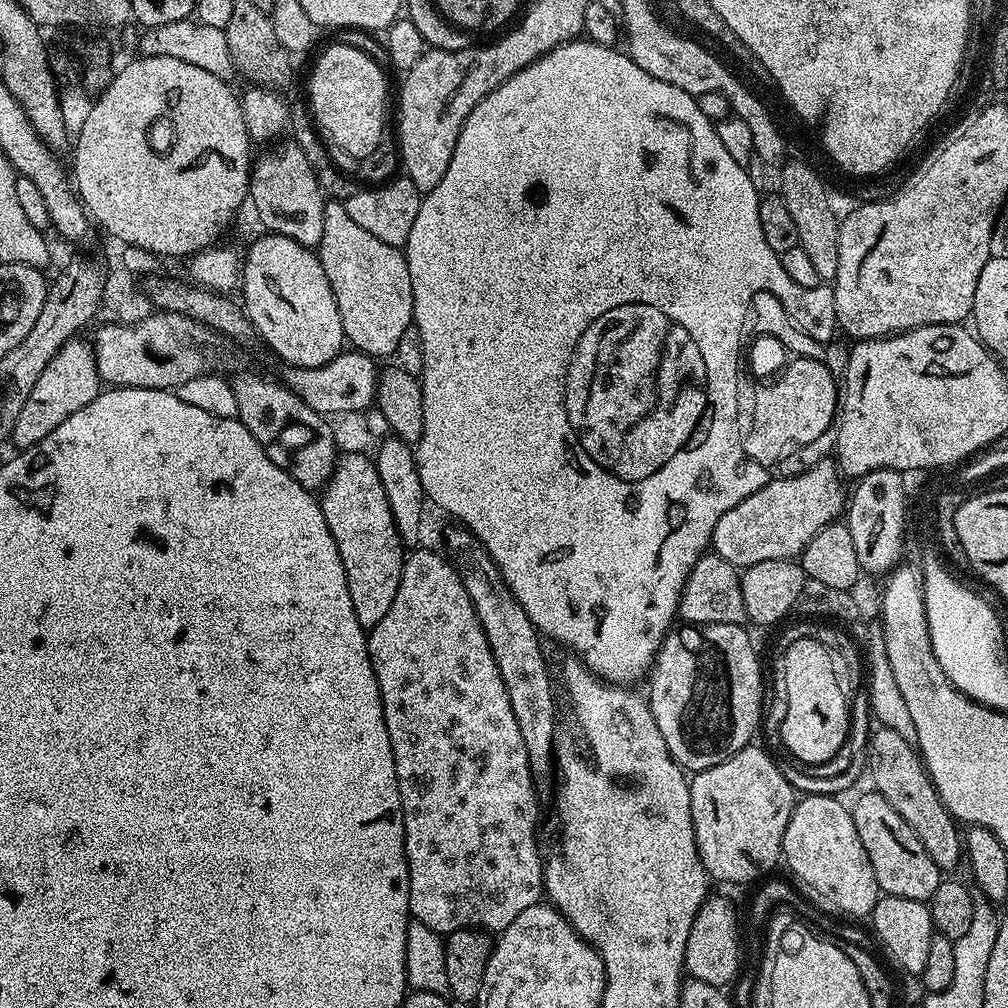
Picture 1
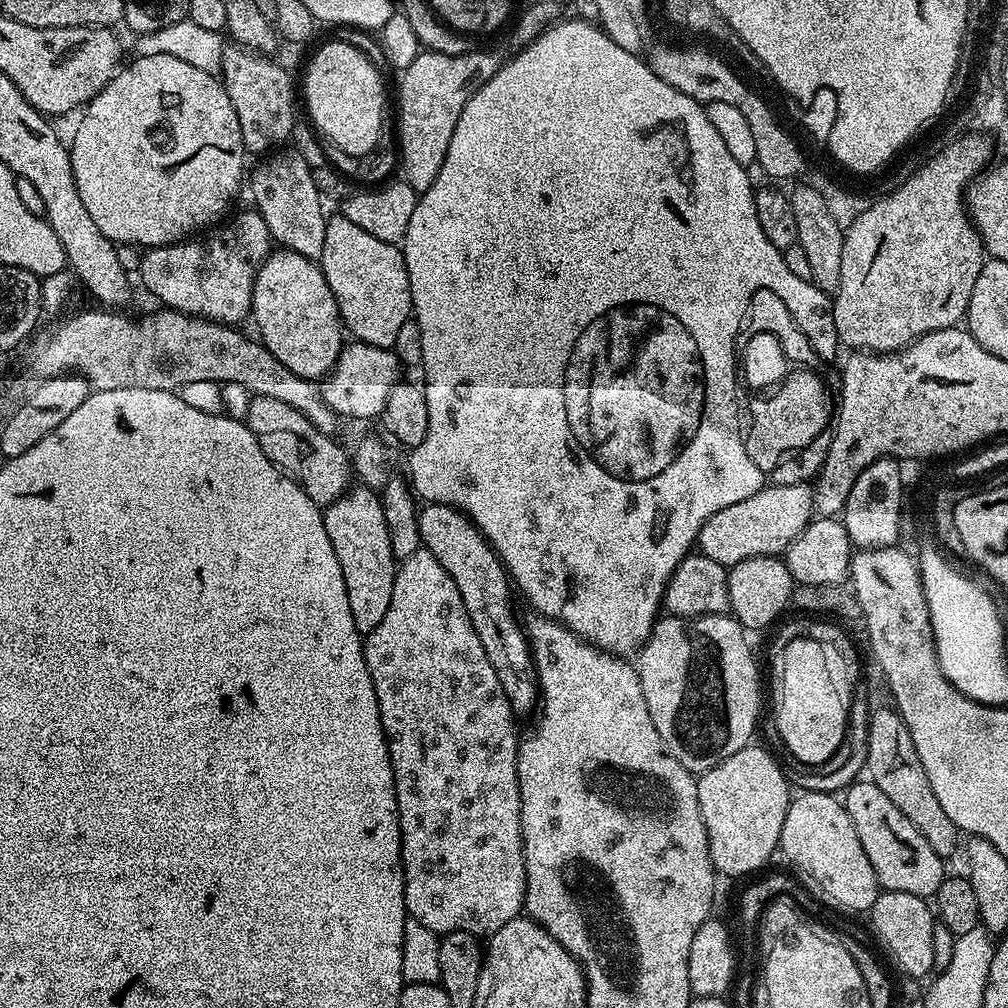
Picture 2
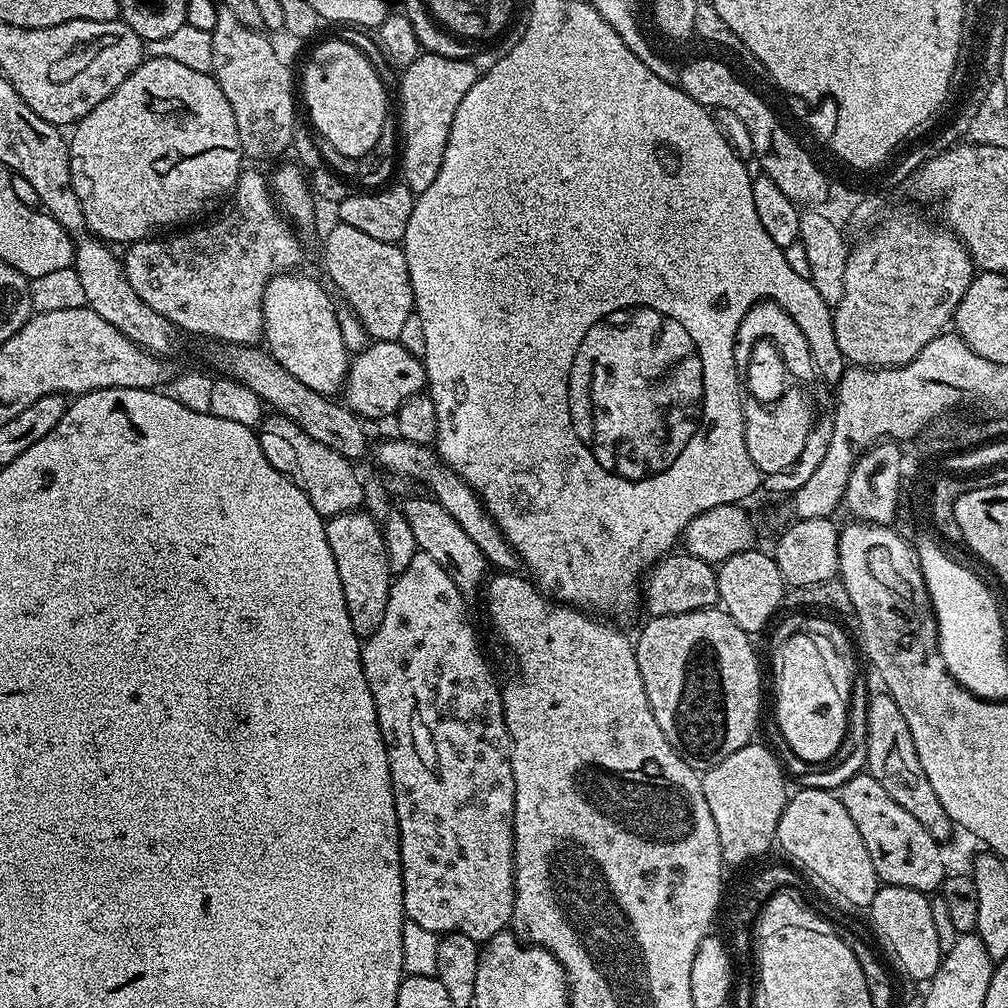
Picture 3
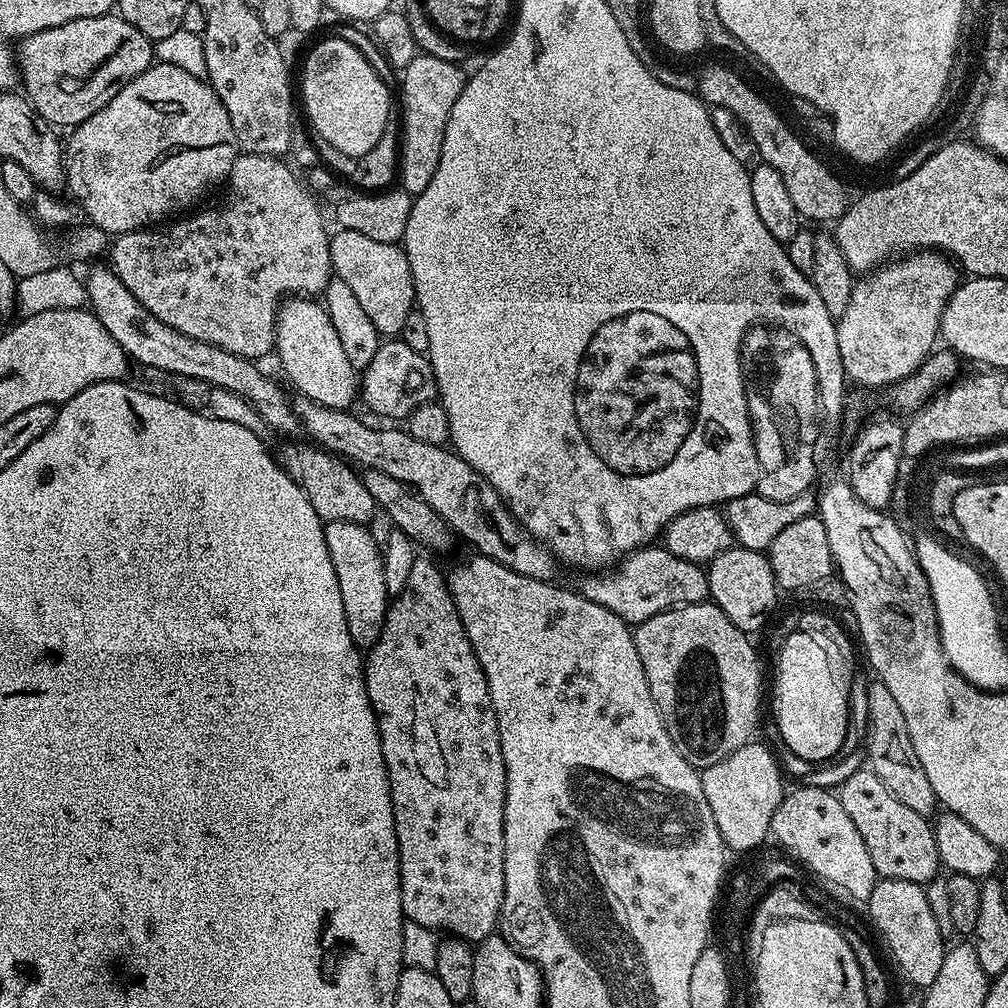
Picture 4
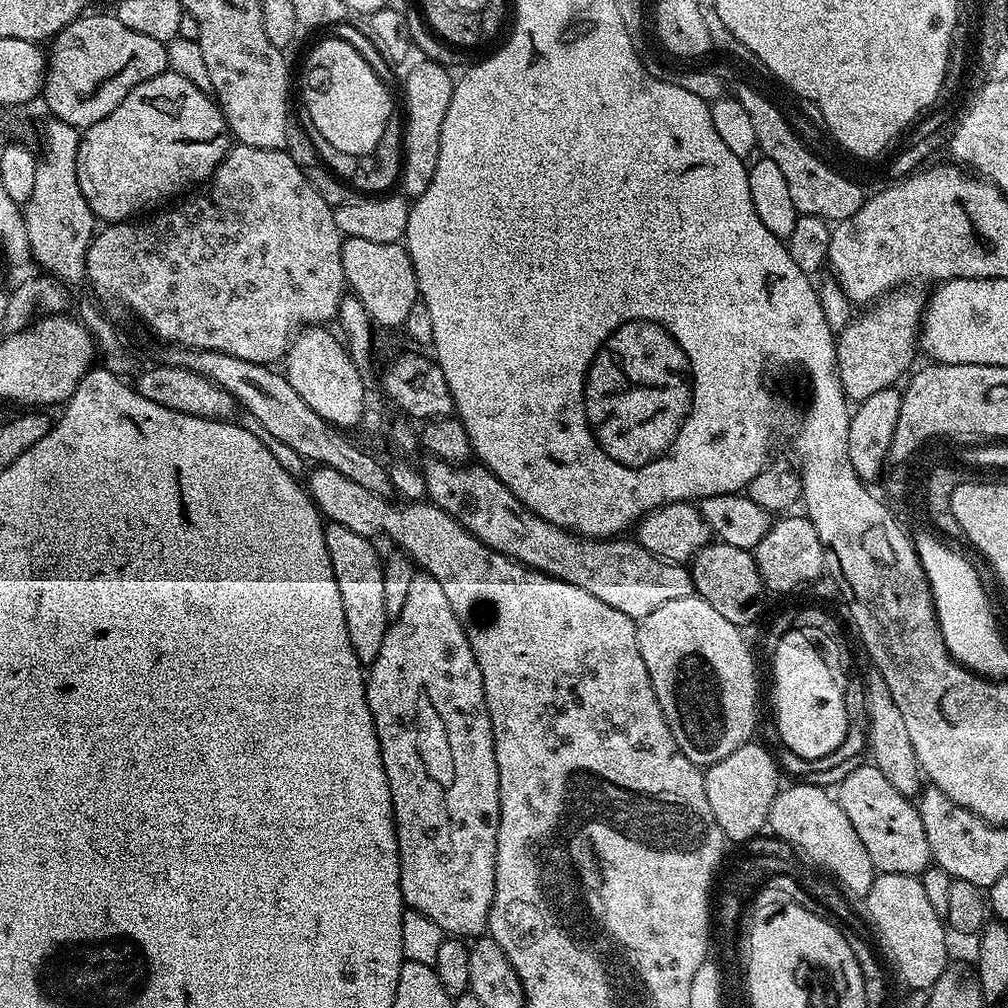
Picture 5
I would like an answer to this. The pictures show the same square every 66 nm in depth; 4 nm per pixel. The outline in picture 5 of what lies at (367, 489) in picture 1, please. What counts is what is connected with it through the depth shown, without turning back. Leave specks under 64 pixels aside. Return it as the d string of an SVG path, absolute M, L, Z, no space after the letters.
M329 523L324 529L324 537L326 550L330 554L330 566L338 582L338 594L342 598L342 610L346 610L346 634L350 638L350 646L354 646L354 654L361 665L370 666L374 658L378 658L378 650L382 650L382 638L390 623L382 591L384 565L371 539L354 534L354 530L346 530L346 526Z

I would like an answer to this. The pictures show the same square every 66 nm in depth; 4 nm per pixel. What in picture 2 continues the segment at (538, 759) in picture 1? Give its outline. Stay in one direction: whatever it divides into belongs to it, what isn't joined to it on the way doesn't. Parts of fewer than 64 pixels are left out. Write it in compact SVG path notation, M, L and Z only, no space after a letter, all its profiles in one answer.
M425 503L419 513L421 545L434 554L434 558L442 562L442 570L454 578L454 586L458 586L458 594L462 594L462 606L466 606L466 614L470 614L474 634L478 634L478 642L482 642L482 650L486 650L486 658L490 658L490 666L494 666L494 674L498 674L498 682L502 682L502 690L513 713L521 714L531 708L533 711L540 699L540 682L536 678L536 664L532 660L525 625L522 620L520 624L512 609L514 592L504 564L488 539L457 508L451 508L449 504Z

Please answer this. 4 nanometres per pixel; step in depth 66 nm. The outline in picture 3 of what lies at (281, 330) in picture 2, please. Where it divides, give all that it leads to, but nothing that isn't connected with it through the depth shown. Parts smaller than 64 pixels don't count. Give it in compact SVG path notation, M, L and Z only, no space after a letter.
M296 270L282 272L266 286L262 298L262 314L264 315L262 340L267 351L272 353L283 368L290 370L290 374L294 374L298 382L310 386L310 390L318 390L323 396L332 396L343 389L344 380L348 377L350 351L348 352L347 346L344 345L344 332L340 329L340 316L336 313L335 302L332 301L333 293L327 287L324 289L314 277L299 276L300 274Z

